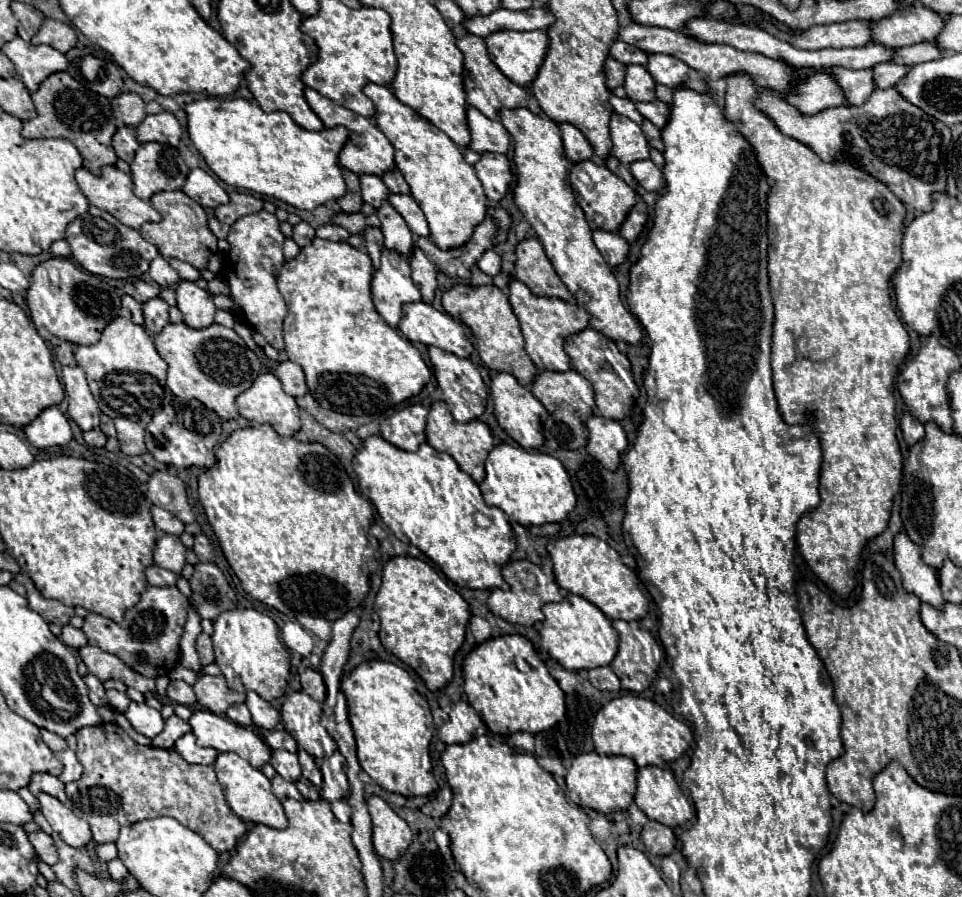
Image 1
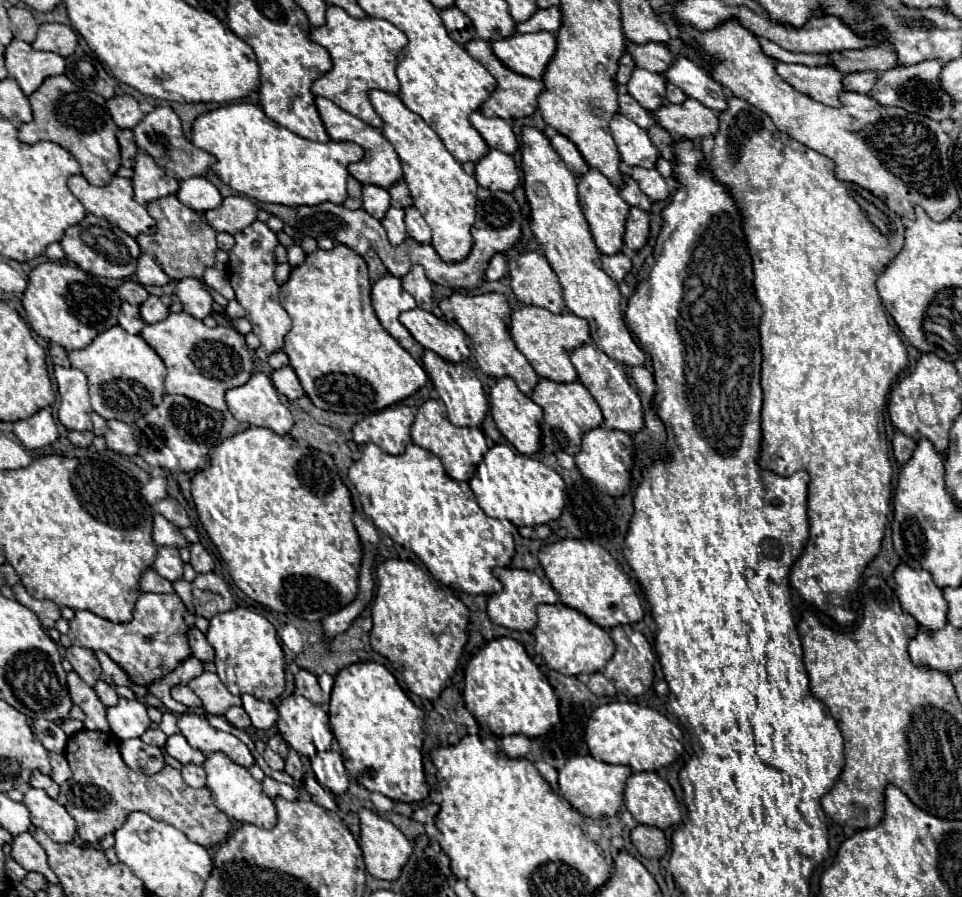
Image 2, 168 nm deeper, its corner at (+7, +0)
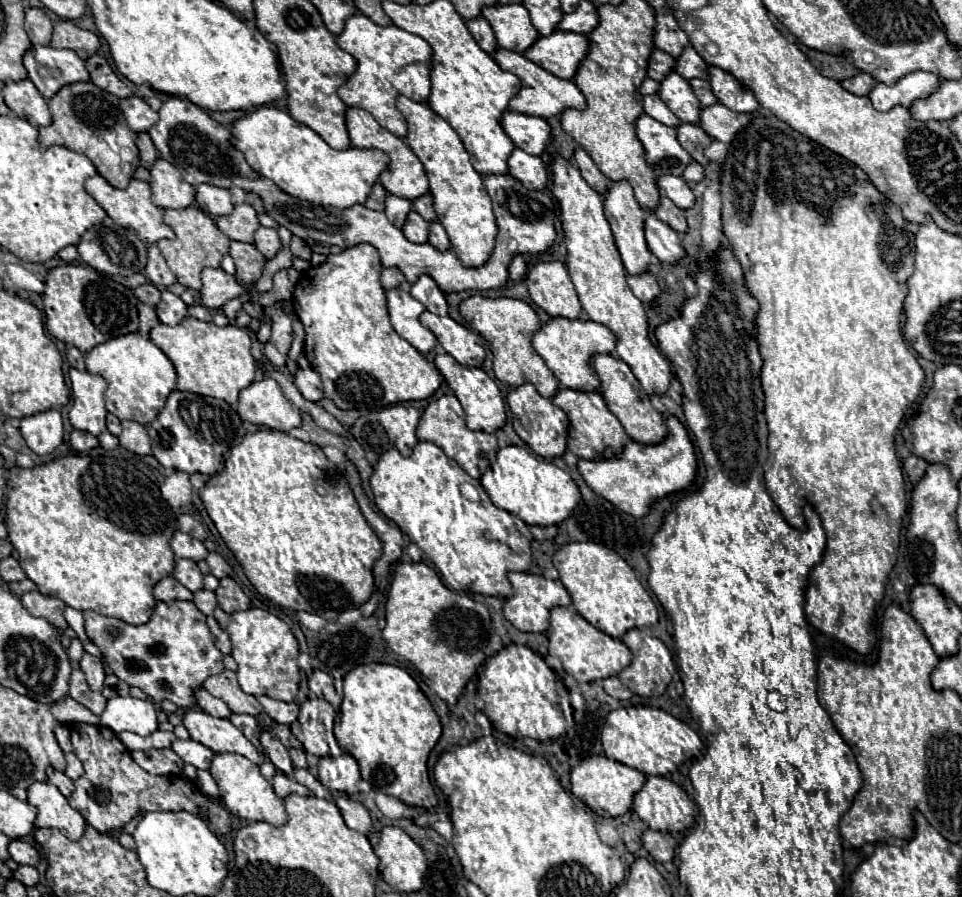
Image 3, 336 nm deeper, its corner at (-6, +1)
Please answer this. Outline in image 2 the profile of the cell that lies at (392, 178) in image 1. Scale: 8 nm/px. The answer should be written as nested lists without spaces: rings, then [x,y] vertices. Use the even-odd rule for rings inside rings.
[[[397,181],[397,183],[393,183],[389,189],[389,195],[391,195],[391,205],[393,207],[405,207],[405,205],[413,205],[413,201],[411,201],[411,195],[409,195],[409,189],[407,189],[407,185],[403,183],[403,181]]]

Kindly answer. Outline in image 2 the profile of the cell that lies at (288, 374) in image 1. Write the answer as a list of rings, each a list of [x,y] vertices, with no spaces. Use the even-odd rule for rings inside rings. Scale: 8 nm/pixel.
[[[289,365],[275,369],[271,375],[271,381],[277,387],[277,391],[283,393],[287,399],[299,399],[303,395],[303,387],[301,387],[295,371]]]

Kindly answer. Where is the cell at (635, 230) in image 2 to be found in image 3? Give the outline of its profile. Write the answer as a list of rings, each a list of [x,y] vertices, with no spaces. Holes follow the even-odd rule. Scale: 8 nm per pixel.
[[[650,214],[646,218],[646,242],[648,242],[650,252],[660,262],[678,264],[678,260],[684,258],[684,246],[682,246],[680,234],[674,232],[662,220],[658,220],[656,214]]]

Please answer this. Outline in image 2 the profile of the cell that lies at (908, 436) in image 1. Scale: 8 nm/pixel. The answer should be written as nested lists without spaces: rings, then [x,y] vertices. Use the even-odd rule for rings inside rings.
[[[899,429],[895,431],[895,437],[893,437],[893,455],[895,455],[895,459],[903,465],[909,457],[911,457],[911,453],[913,453],[913,449],[915,449],[915,441],[909,437],[909,435],[905,435],[905,433],[901,433]]]

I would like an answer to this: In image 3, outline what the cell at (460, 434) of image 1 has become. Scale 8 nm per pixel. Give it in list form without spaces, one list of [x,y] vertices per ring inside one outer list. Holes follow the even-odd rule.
[[[446,394],[438,400],[432,400],[426,406],[426,410],[420,418],[420,424],[416,428],[416,436],[418,436],[418,440],[428,440],[428,442],[436,444],[438,448],[442,448],[444,454],[448,458],[456,460],[460,464],[460,468],[464,472],[468,472],[472,478],[480,478],[486,472],[486,468],[490,468],[494,464],[496,452],[498,452],[498,442],[496,442],[494,434],[474,432],[466,426],[462,406],[454,394]]]

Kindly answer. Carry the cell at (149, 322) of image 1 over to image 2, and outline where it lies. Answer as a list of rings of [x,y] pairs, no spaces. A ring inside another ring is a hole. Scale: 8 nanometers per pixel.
[[[149,295],[149,299],[145,303],[141,303],[141,317],[145,323],[163,321],[167,315],[169,315],[169,311],[157,295]]]

